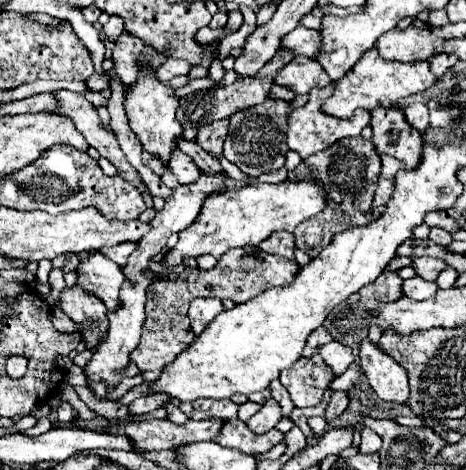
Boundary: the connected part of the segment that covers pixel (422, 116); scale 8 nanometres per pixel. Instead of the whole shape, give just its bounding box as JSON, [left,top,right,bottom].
[405,104,429,134]

